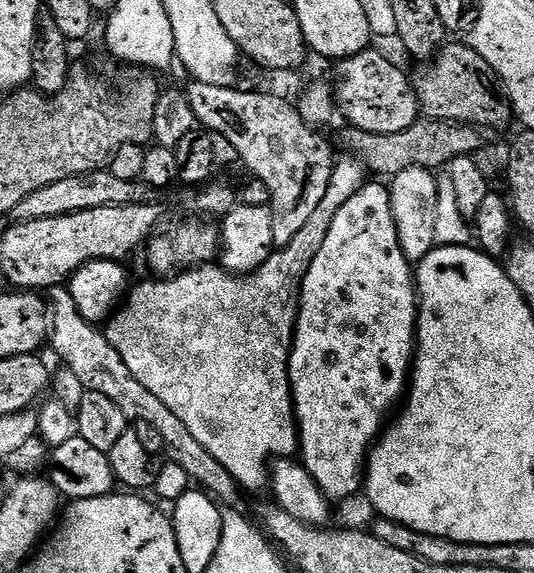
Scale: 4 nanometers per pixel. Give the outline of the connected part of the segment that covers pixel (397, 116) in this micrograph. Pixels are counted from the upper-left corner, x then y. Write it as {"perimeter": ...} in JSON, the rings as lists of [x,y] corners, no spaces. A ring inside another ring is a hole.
{"perimeter":[[[368,50],[338,61],[337,106],[346,123],[373,134],[401,134],[421,119],[419,99],[412,77],[407,76],[387,56]]]}

